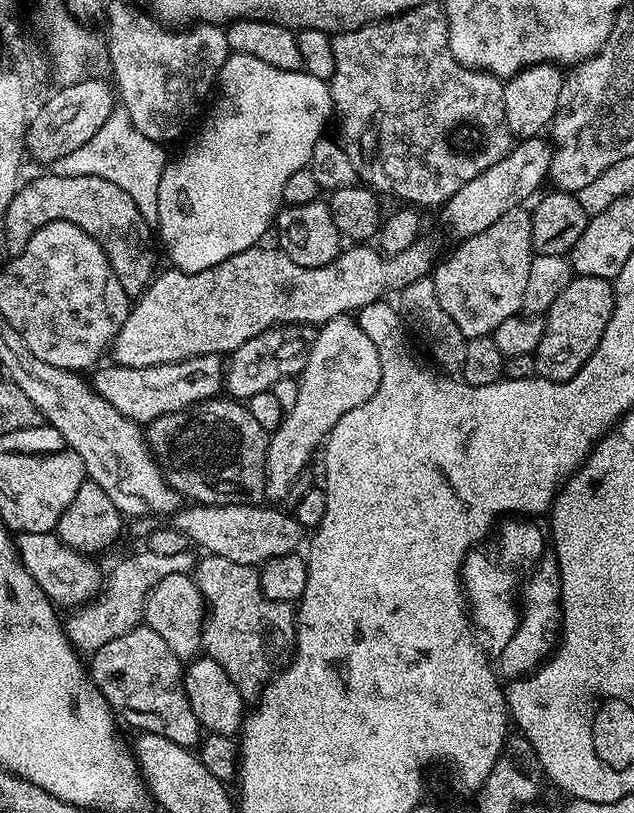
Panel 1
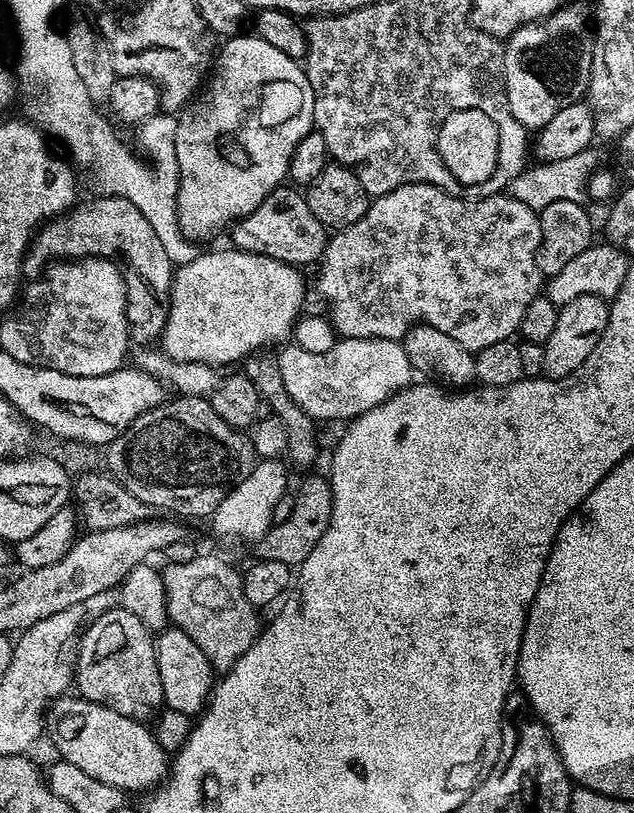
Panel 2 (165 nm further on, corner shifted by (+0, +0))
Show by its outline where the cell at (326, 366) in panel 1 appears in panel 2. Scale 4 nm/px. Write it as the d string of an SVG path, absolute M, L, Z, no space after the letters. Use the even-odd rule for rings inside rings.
M261 459L252 472L242 478L242 482L238 482L238 486L230 490L226 498L222 498L222 502L210 517L213 530L228 540L261 540L273 525L274 506L278 498L282 498L289 491L288 470L290 471L289 465L283 459Z

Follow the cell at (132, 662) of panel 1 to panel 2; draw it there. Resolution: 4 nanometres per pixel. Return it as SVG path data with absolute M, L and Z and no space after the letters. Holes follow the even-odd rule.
M113 606L84 628L79 638L79 655L76 658L74 684L79 695L95 704L104 704L118 714L141 722L155 717L165 707L162 674L158 674L158 658L153 633L134 614L125 608Z

